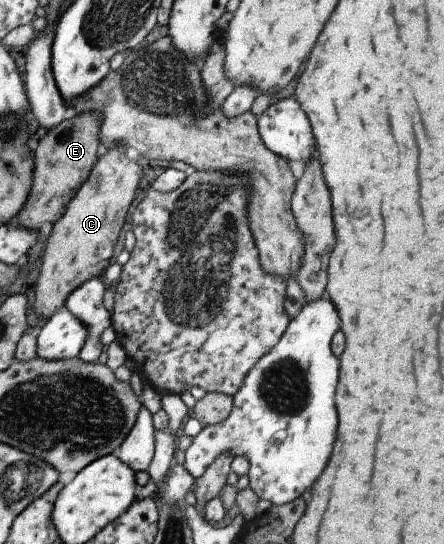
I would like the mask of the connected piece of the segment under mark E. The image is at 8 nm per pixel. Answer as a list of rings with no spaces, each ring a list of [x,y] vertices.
[[[80,113],[72,118],[62,121],[58,127],[54,127],[46,133],[39,134],[39,143],[36,147],[33,160],[32,188],[26,203],[16,217],[16,225],[24,229],[40,229],[44,223],[56,223],[68,206],[68,203],[76,196],[80,187],[87,181],[92,167],[98,158],[98,147],[100,147],[100,125],[102,117],[98,113]]]

